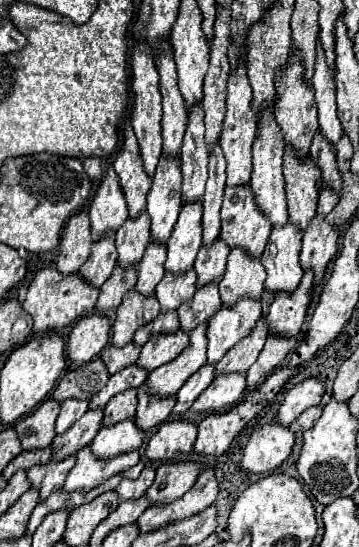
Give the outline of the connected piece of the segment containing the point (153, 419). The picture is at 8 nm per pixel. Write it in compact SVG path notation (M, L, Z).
M144 385L138 387L138 411L136 411L136 427L142 431L142 433L148 433L152 431L154 427L162 425L168 417L170 417L170 411L176 403L176 397L170 397L170 399L158 399L156 395L150 395Z

